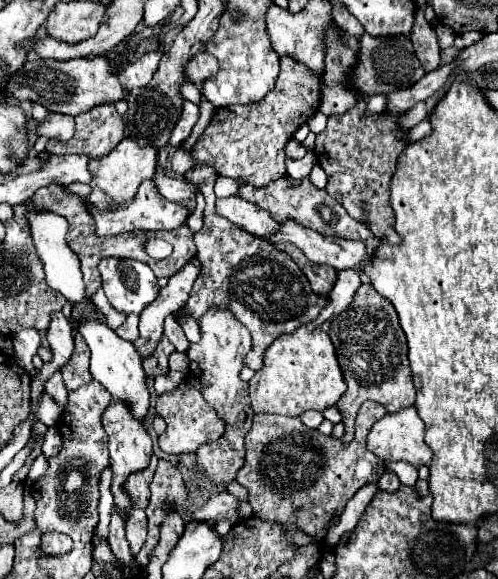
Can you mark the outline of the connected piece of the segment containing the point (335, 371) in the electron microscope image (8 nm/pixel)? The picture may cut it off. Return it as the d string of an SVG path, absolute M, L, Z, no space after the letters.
M367 254L359 266L359 270L343 270L337 274L335 288L327 306L319 312L315 320L299 326L293 334L279 336L269 350L265 352L263 368L249 382L251 408L263 414L281 414L281 416L299 416L307 410L325 410L333 406L347 390L343 382L343 372L339 370L339 362L335 358L333 342L329 338L331 320L353 302L357 288L361 286L361 268L369 262L371 254Z

